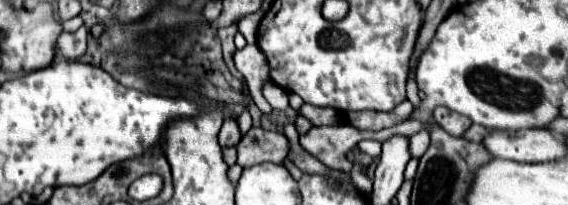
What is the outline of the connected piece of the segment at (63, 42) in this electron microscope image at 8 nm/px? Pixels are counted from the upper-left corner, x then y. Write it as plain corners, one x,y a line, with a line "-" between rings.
80,27
78,31
74,33
68,33
64,31
60,37
58,37
58,47
60,51
66,55
66,57
72,57
72,59
80,59
86,49
88,49
88,35
90,35
90,29
88,27

